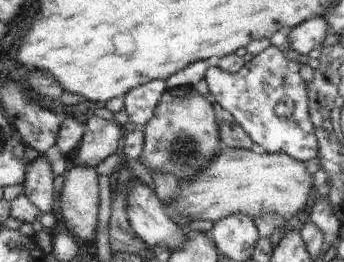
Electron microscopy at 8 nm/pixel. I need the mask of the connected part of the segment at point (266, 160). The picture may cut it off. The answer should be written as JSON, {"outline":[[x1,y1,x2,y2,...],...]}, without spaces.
{"outline":[[230,149,228,152,223,152,219,157,216,157,216,160,209,166,209,169,206,169,196,180,192,182,187,182,186,184,182,183,183,191,183,199,179,200,176,204,170,205,167,207,169,213,174,217,176,221,179,223,179,217,185,215,191,216,193,220,207,220,214,223,214,225,218,224,220,221,227,219,228,217,233,217,239,214,247,214,249,217,254,219,258,219,262,216,274,216,278,218,284,225,295,224,295,217,300,213,300,211,304,211,305,204,307,203,308,196,310,195,312,188,312,180,313,175,308,173,308,169,306,169,306,163,295,159,287,154,280,153,264,153,258,154,254,150,246,150,246,149]]}

